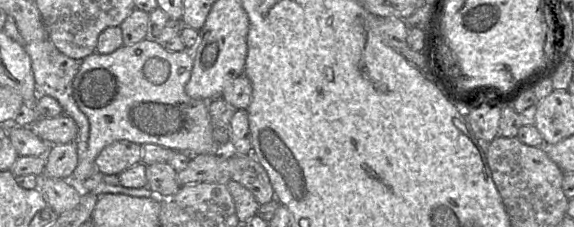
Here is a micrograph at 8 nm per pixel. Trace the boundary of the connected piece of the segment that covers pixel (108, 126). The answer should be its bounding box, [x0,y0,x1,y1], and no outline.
[66,38,225,191]

